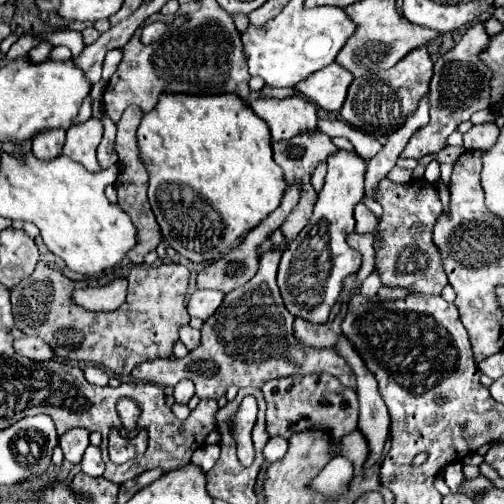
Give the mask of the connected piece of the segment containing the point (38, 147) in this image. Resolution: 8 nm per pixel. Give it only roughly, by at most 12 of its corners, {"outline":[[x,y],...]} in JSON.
{"outline":[[64,129],[40,133],[32,153],[40,161],[56,159],[64,147]]}

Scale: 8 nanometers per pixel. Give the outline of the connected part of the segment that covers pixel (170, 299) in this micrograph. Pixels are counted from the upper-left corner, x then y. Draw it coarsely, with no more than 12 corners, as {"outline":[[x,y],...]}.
{"outline":[[38,263],[12,289],[16,327],[60,359],[130,375],[170,357],[190,271],[118,269],[110,313]]}

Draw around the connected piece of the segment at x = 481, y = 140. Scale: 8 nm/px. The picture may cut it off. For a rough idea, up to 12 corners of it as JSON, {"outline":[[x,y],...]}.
{"outline":[[496,123],[474,125],[464,147],[486,151],[496,143]]}

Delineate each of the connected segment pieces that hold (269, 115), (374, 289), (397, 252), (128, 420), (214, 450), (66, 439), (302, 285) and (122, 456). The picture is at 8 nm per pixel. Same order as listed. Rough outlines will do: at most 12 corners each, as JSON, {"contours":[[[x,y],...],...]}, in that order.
{"contours":[[[304,97],[254,99],[272,141],[318,129],[316,105]],[[374,269],[364,280],[360,293],[365,297],[376,296],[382,286]],[[382,179],[376,267],[384,285],[440,295],[432,227],[442,215],[426,179]],[[130,398],[119,399],[116,410],[126,430],[137,427],[140,409]],[[204,445],[192,455],[190,463],[206,471],[216,463],[220,449]],[[70,429],[60,435],[64,459],[80,463],[88,447],[88,431]],[[328,155],[304,231],[284,251],[286,309],[326,323],[362,255],[346,245],[368,163]],[[116,427],[108,433],[108,451],[114,463],[142,455],[148,434],[140,429],[132,439]]]}

